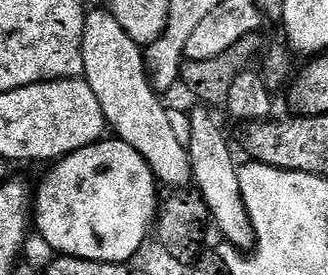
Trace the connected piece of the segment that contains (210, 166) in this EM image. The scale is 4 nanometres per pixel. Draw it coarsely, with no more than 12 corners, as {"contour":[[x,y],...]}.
{"contour":[[207,108],[190,111],[191,176],[214,229],[256,249],[245,182]]}

